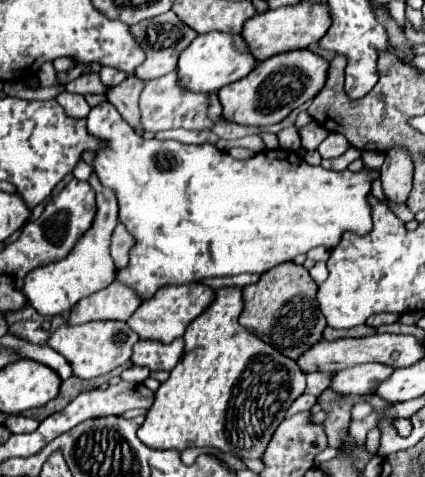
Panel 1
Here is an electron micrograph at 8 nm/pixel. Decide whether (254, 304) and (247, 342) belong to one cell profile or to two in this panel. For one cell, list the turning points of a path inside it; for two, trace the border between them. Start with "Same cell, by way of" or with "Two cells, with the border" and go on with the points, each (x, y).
Two cells, with the border (242, 288), (243, 311), (239, 318), (240, 325), (254, 333), (254, 335), (257, 335), (268, 345), (275, 347), (282, 355), (297, 361)

